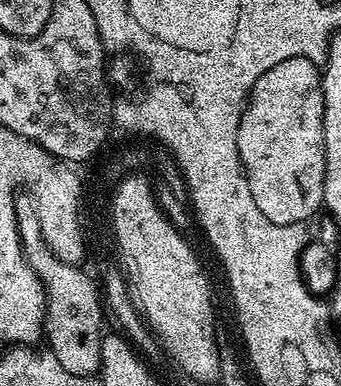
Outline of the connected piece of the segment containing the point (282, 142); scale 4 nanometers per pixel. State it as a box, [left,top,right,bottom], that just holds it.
[237,56,325,224]

